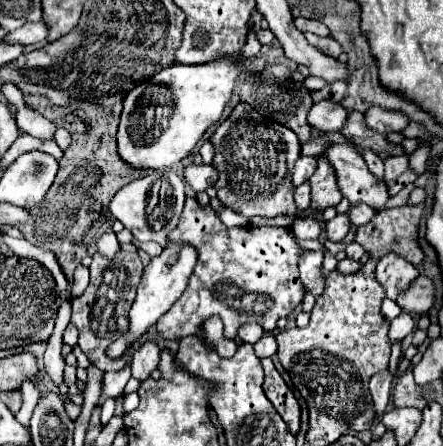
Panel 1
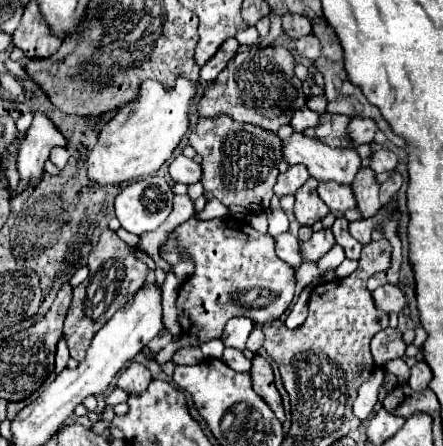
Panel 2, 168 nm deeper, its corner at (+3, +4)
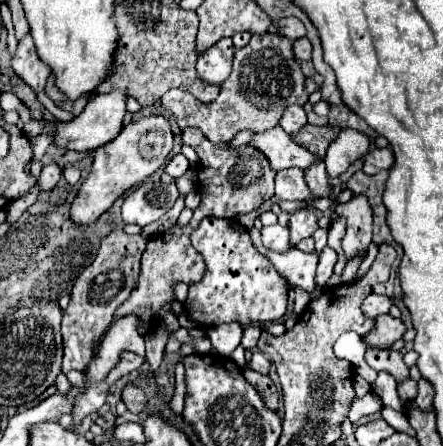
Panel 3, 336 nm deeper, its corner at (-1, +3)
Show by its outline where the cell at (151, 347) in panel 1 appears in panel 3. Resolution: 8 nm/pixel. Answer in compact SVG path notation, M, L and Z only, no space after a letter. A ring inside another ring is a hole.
M130 382L130 384L126 384L124 390L122 390L122 402L128 406L130 412L138 414L138 412L144 410L146 394L144 394L144 390L142 390L136 382Z

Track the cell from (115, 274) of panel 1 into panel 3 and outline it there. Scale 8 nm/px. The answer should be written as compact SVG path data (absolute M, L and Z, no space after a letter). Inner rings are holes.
M116 228L102 240L96 260L76 278L72 288L72 300L64 310L64 320L62 320L62 336L64 336L62 370L64 372L72 368L82 372L82 368L86 368L86 364L90 362L96 340L106 332L108 324L112 324L114 320L116 310L138 284L140 258L142 258L144 246L146 246L146 240L142 236L128 236L120 228Z

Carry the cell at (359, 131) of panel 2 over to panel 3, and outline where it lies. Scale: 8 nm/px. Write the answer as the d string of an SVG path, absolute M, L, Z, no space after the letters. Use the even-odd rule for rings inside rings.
M344 128L340 132L340 136L330 144L330 148L326 152L324 162L326 162L328 176L330 178L340 176L354 160L366 156L368 148L370 148L370 140L368 140L366 134Z

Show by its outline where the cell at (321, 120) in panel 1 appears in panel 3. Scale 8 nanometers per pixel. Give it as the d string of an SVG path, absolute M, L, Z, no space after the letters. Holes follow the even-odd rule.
M290 106L286 108L282 120L280 120L280 126L288 132L288 134L296 134L300 128L306 126L306 112L302 106Z

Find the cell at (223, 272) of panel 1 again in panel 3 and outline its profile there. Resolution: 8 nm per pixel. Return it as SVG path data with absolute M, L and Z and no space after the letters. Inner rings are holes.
M204 218L190 238L206 264L202 280L190 286L184 302L184 312L196 326L202 326L202 330L210 330L224 322L252 326L280 320L286 314L288 282L278 274L274 264L256 250L246 226L238 220Z

